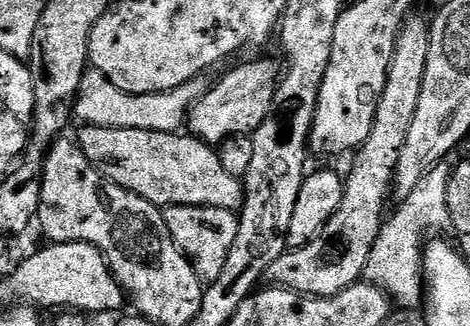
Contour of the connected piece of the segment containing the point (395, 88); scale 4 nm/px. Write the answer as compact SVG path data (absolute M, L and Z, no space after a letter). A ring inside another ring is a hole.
M418 16L407 17L398 32L392 63L388 67L388 83L384 83L384 95L380 95L372 131L353 154L350 174L347 172L344 177L344 199L340 199L336 215L328 219L328 227L324 227L312 243L283 253L272 267L268 267L265 280L271 286L291 289L308 297L331 297L363 280L368 255L372 255L376 235L380 235L388 213L386 200L392 197L396 163L412 128L416 106L420 103L420 87L424 87L431 22Z

